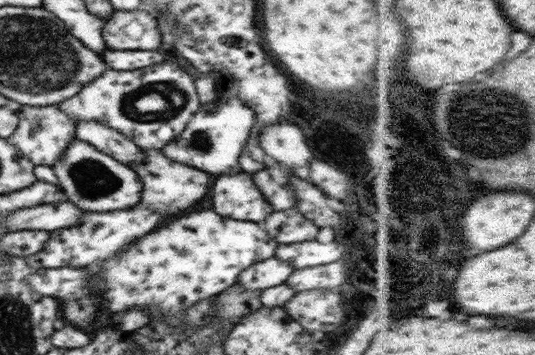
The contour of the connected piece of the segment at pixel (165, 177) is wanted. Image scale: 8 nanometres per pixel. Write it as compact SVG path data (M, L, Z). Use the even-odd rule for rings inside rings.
M145 150L145 154L147 154L145 158L147 162L135 168L139 178L143 180L143 196L141 196L143 200L139 202L139 206L149 208L158 214L181 214L193 208L207 194L209 190L207 186L211 180L207 172L181 166L181 164L173 164L159 150Z

